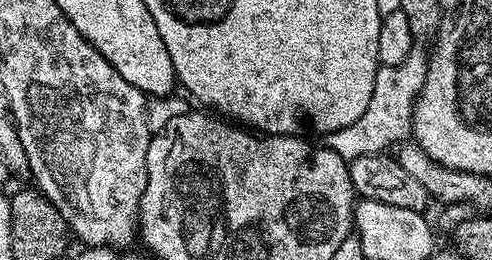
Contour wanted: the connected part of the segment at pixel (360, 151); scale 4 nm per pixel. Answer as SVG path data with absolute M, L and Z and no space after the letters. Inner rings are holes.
M415 46L401 61L401 65L380 65L377 77L373 81L373 97L369 97L369 105L353 125L345 125L345 129L330 131L325 137L325 145L337 153L337 157L353 160L357 157L382 155L398 148L412 138L413 113L415 102L425 85L428 56L423 55L422 46ZM392 147L392 149L390 148Z

